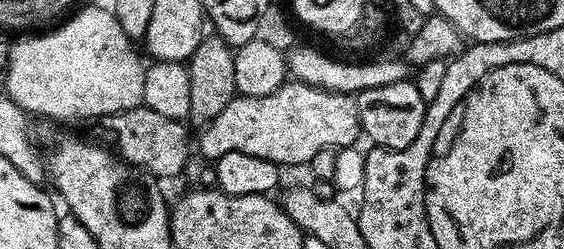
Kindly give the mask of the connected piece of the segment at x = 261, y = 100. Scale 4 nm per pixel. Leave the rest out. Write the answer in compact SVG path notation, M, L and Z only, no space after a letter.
M287 80L268 96L234 97L216 120L201 127L198 150L209 160L217 160L228 152L244 152L286 168L301 162L302 165L309 164L318 150L352 145L360 138L361 129L358 103L351 95L322 90L307 82Z

